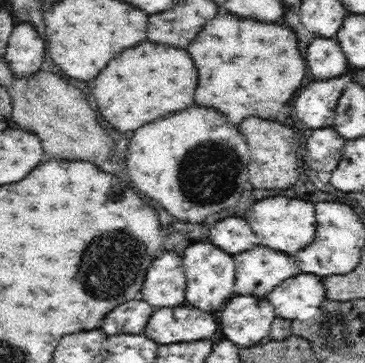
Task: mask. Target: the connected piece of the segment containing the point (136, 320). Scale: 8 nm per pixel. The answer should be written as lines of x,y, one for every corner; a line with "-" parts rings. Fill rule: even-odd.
130,300
108,312
102,320
102,330
110,336
114,334
140,334
148,324
154,308
144,300

